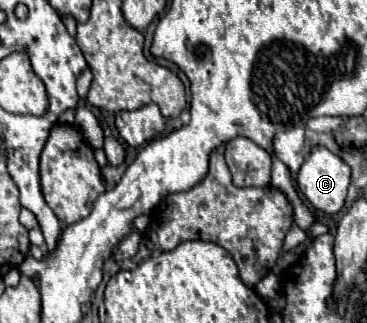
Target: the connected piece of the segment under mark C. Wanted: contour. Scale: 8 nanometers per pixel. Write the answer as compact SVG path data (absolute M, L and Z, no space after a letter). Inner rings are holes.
M315 145L311 147L309 157L305 159L305 163L301 165L299 173L297 173L297 185L301 189L301 193L309 199L309 203L323 211L323 213L339 213L345 205L345 197L347 197L347 187L351 183L351 169L349 165L335 153L331 153L327 147L323 145Z

